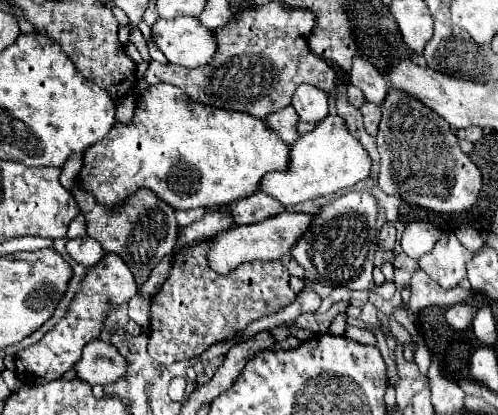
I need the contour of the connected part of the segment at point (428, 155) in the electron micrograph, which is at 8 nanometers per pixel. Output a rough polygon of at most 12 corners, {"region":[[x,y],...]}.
{"region":[[394,89],[376,141],[384,193],[466,211],[478,167],[448,123]]}

